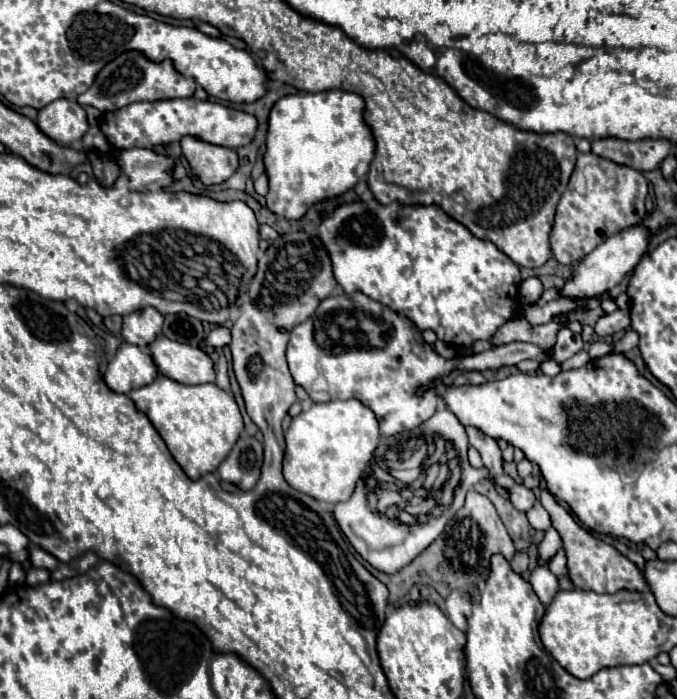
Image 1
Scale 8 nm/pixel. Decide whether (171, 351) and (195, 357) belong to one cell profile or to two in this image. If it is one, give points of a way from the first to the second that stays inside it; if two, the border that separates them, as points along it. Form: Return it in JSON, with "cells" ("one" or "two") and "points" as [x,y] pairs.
{"cells":"one","points":[[182,355]]}

